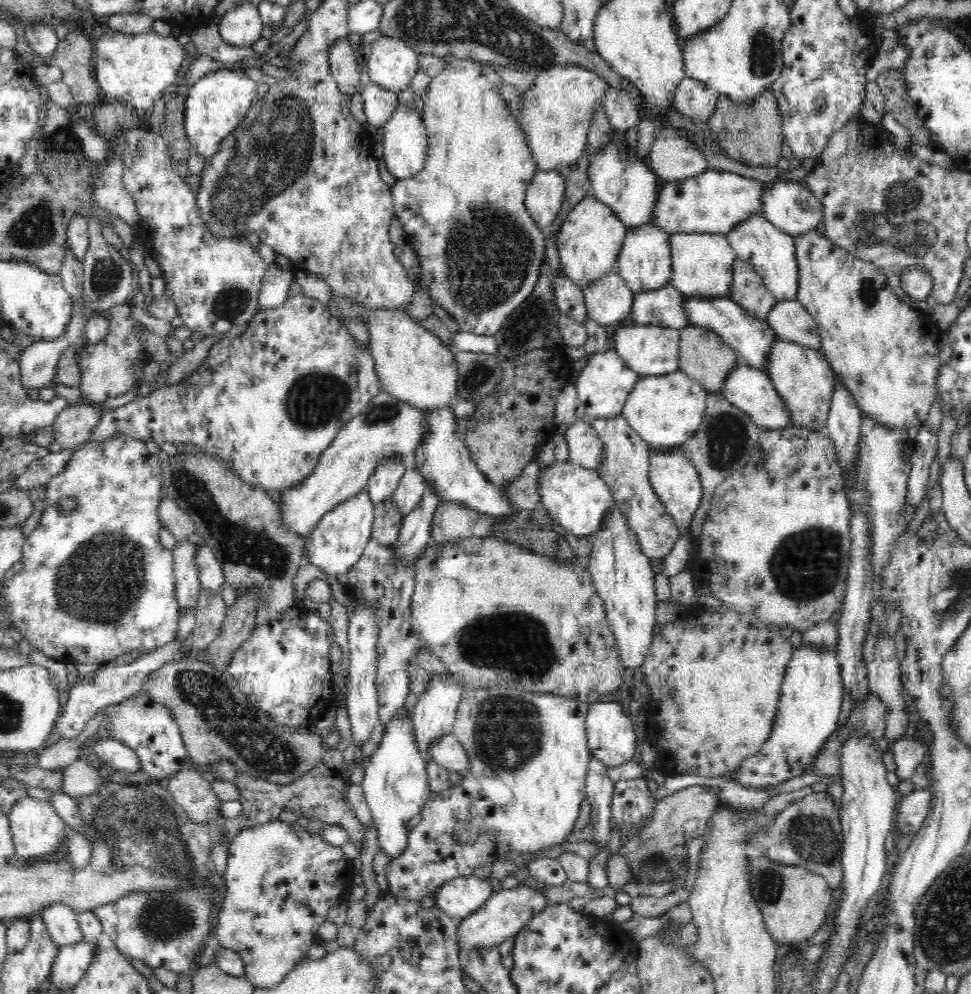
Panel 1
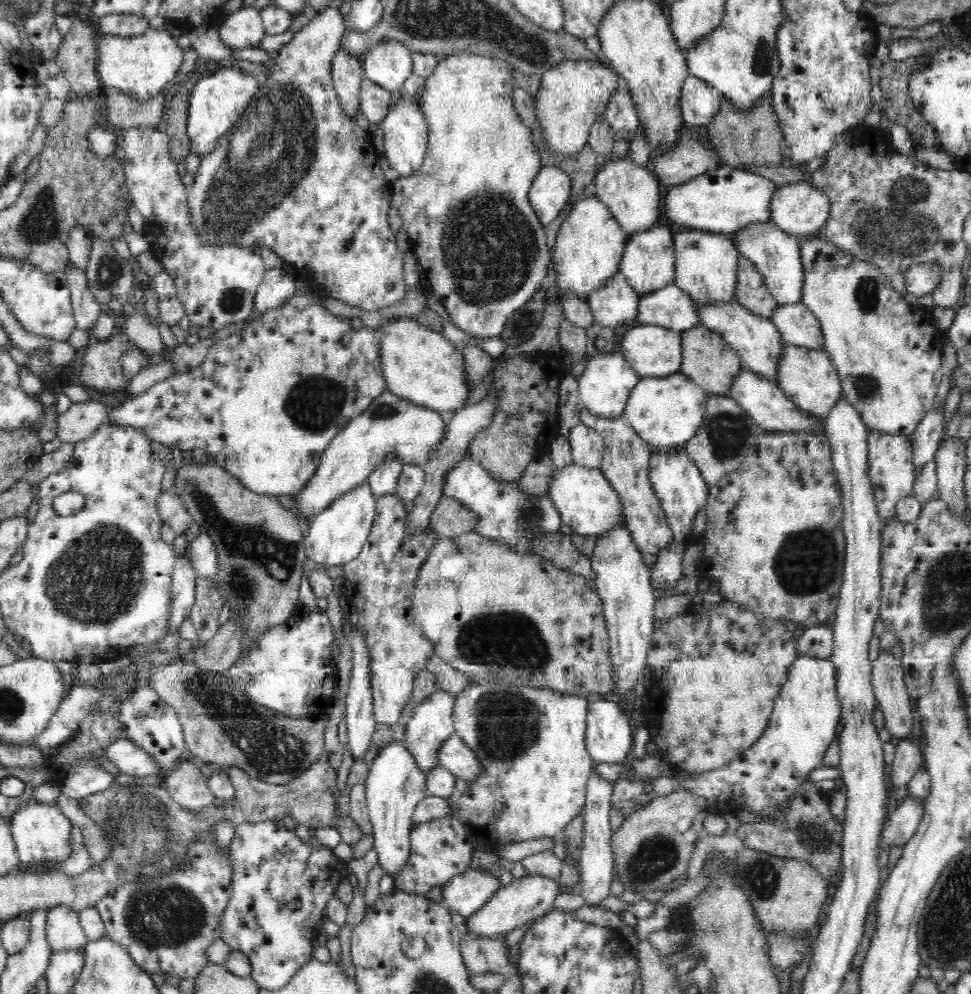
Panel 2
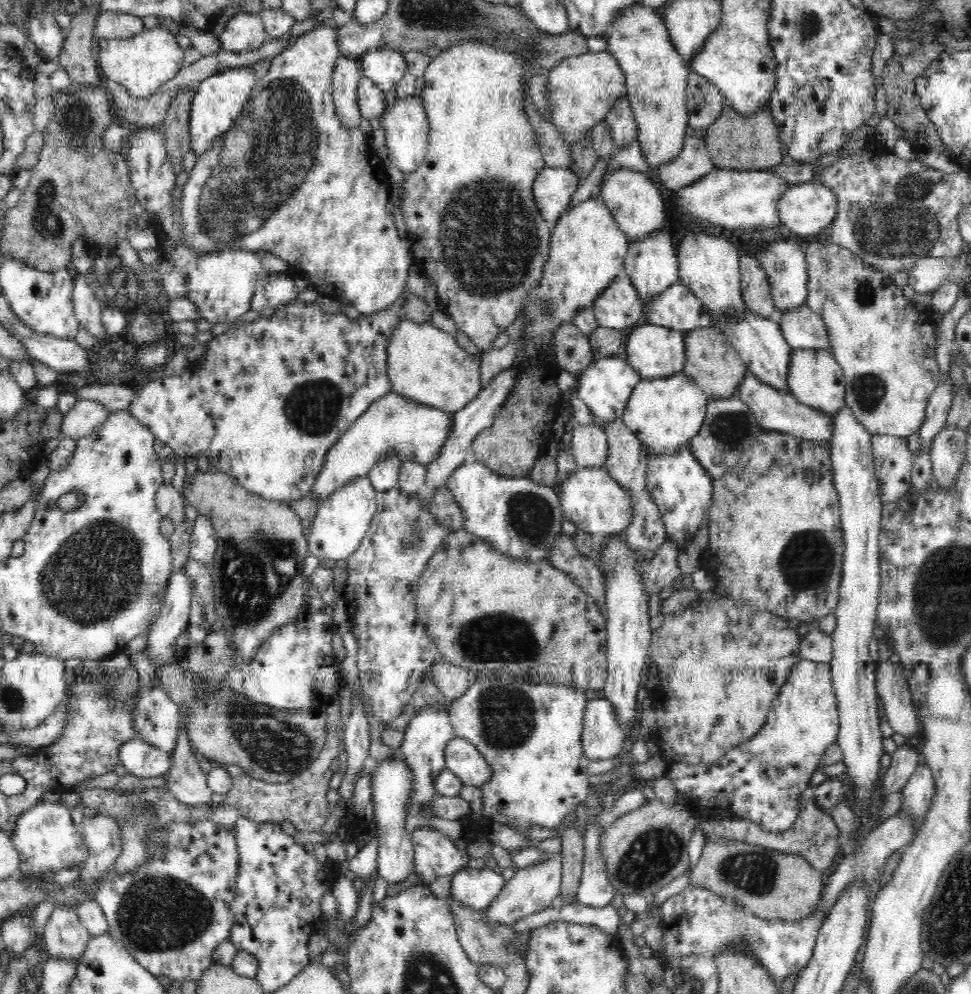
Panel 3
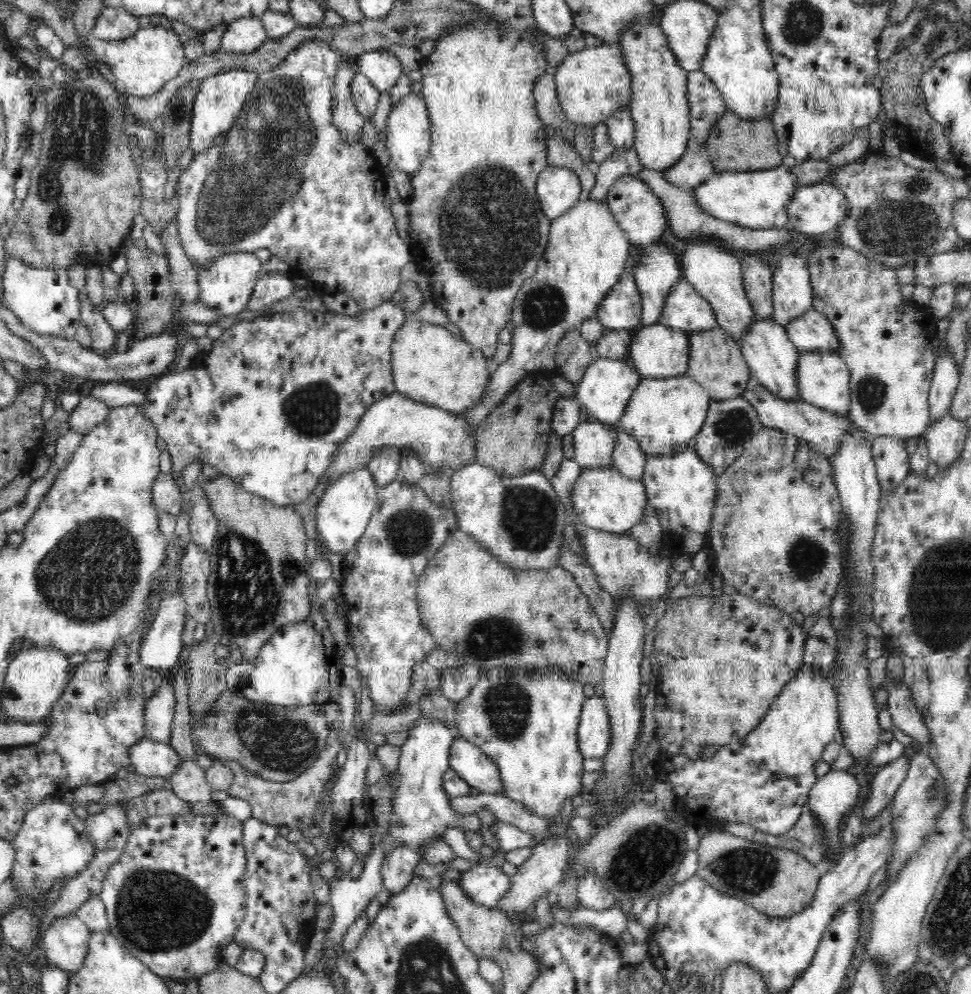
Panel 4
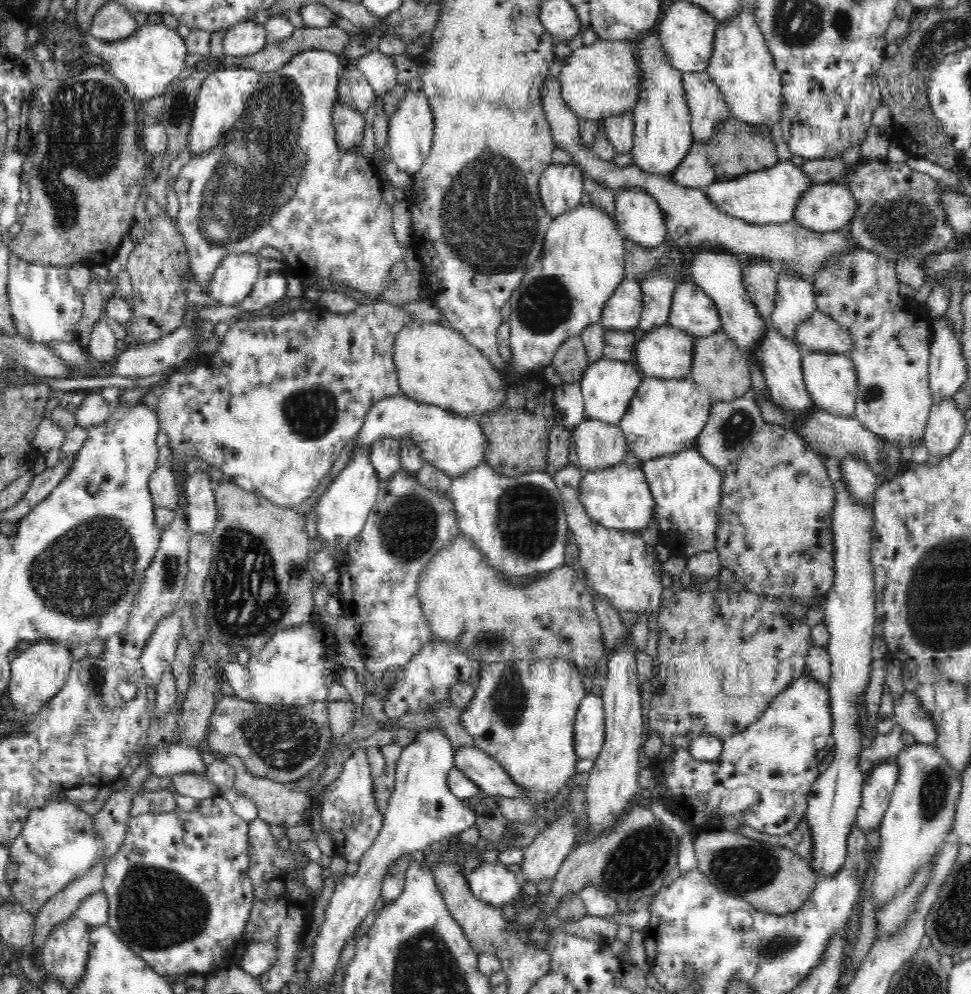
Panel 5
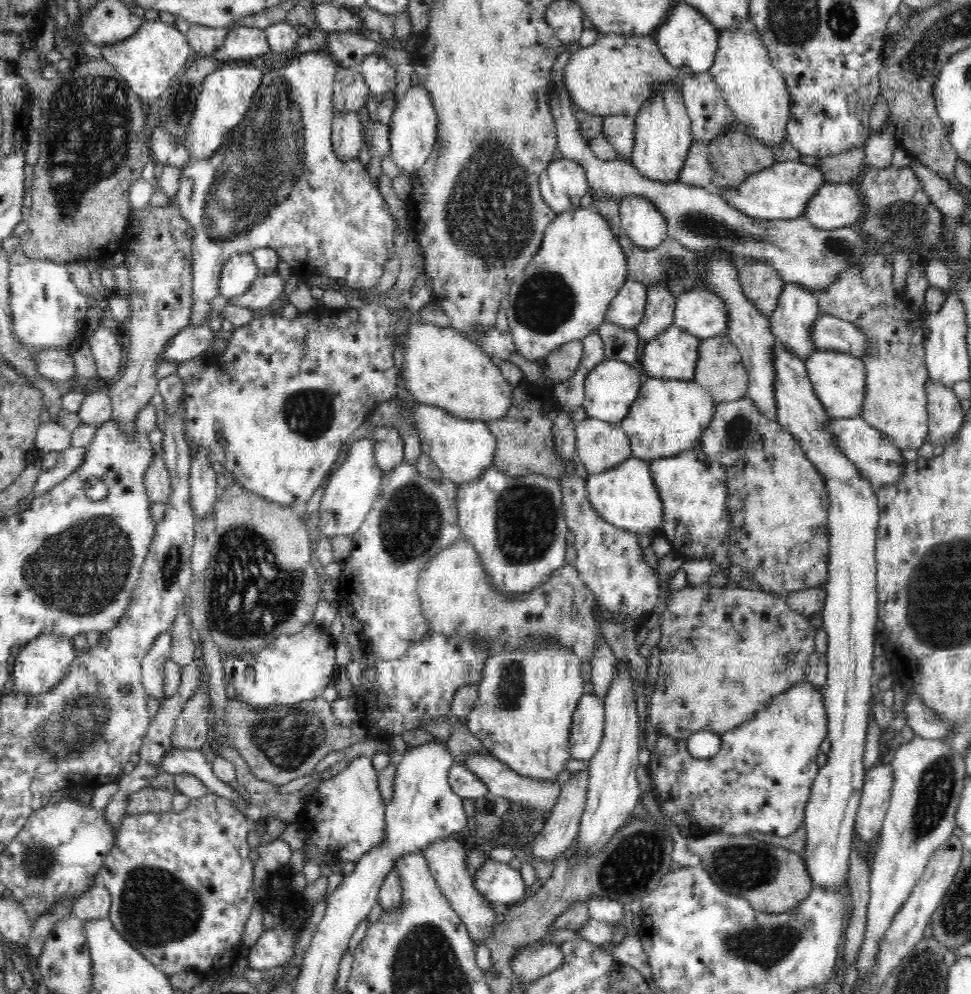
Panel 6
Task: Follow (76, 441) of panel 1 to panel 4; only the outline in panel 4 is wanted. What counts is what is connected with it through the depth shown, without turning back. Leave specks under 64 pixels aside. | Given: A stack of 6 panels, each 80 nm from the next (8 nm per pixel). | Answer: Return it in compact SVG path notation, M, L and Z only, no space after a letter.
M83 397L78 406L72 410L68 419L70 431L80 435L86 435L97 424L104 422L111 412L106 403L94 398Z

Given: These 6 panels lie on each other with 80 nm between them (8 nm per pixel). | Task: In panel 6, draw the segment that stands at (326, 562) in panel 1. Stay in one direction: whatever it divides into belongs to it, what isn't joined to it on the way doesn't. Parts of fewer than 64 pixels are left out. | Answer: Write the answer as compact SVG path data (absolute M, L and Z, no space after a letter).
M372 439L354 442L340 468L328 478L320 502L319 517L316 520L317 530L321 536L327 536L330 539L334 536L350 536L354 532L358 532L364 519L371 512L371 507L380 494L383 479L383 471L377 468L373 450Z

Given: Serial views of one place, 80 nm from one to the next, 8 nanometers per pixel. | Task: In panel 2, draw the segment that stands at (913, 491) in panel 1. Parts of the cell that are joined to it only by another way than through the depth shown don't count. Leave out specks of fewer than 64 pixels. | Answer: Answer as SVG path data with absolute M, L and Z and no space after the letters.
M944 406L939 409L932 408L915 429L913 445L913 465L915 476L928 464L934 461L936 450L941 446L942 436L945 433Z

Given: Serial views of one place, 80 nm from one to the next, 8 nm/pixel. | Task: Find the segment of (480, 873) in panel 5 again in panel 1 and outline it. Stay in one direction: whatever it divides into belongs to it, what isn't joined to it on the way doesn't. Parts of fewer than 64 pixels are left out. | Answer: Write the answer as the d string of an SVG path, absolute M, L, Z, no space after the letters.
M474 875L459 877L436 890L435 906L459 922L479 910L492 894L494 887L490 882L480 880Z

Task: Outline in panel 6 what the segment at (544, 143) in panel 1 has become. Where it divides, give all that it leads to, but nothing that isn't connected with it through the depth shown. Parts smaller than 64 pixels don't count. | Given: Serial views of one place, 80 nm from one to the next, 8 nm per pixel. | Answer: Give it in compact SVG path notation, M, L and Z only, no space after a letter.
M599 35L595 43L571 54L564 84L573 104L592 116L634 115L664 83L678 83L686 76L664 58L652 37Z

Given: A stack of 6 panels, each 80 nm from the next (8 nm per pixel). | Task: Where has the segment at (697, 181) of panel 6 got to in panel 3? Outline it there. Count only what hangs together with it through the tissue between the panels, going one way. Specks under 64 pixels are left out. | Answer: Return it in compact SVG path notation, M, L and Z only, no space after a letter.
M703 137L686 138L679 155L673 159L656 168L659 182L669 190L679 190L695 183L716 169Z

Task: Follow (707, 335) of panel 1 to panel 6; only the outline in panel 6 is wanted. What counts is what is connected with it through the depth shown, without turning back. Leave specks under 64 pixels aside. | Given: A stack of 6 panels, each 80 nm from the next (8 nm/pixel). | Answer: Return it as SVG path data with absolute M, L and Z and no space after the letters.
M726 334L700 339L698 360L693 382L700 384L712 396L716 404L728 401L738 401L747 397L749 377L741 361L741 354L736 345Z

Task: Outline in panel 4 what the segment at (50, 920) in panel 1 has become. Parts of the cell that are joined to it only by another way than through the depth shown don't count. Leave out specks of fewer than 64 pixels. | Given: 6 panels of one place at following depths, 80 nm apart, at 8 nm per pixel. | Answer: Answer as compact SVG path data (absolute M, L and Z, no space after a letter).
M75 913L56 918L56 920L48 926L48 930L39 935L39 941L42 943L42 949L45 950L47 958L44 963L64 969L64 971L68 973L68 976L71 977L72 974L78 970L78 967L81 967L83 960L86 958L90 936L91 931Z

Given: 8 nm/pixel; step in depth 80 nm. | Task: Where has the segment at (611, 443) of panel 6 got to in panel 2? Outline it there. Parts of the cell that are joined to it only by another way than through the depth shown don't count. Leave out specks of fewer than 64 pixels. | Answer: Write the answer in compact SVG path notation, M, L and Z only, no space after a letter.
M580 423L569 434L568 442L571 447L571 455L574 465L588 468L600 468L603 452L604 439L592 428Z

